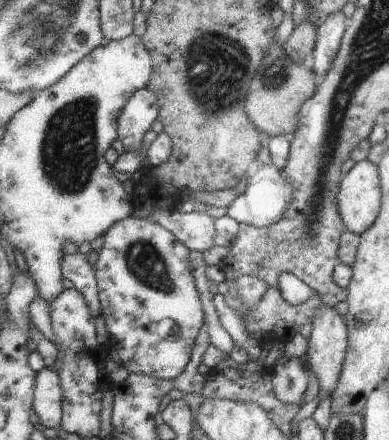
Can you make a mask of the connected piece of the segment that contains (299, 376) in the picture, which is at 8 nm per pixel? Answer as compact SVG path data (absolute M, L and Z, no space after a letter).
M285 358L284 363L272 366L272 375L269 376L275 396L284 403L296 404L302 407L304 392L308 387L308 367L305 359Z

